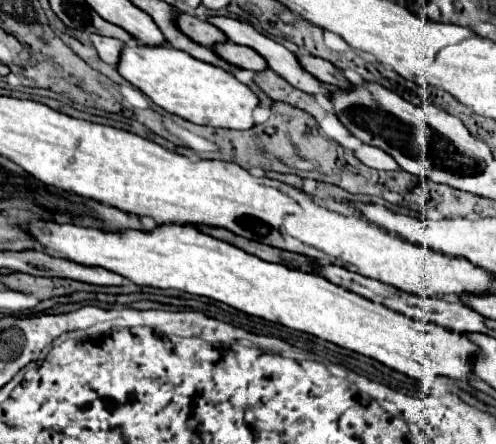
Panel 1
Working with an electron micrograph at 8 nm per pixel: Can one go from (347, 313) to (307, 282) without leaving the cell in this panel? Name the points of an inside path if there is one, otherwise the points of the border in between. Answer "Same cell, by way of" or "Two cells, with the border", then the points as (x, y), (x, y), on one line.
Same cell, by way of (327, 304)

